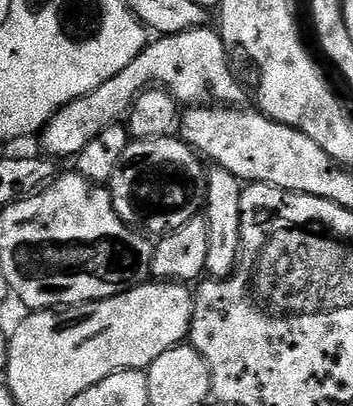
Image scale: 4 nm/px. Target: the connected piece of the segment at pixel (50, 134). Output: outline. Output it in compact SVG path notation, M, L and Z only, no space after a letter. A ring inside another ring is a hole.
M199 28L155 37L146 49L139 52L136 60L124 68L124 72L112 76L112 80L104 80L100 88L64 104L55 112L40 135L46 149L43 151L55 160L77 159L78 154L84 152L88 144L97 142L109 126L121 123L129 115L130 106L139 94L155 84L186 108L241 103L242 86L234 79L234 70L226 55L228 47L222 41L221 33L210 29Z

